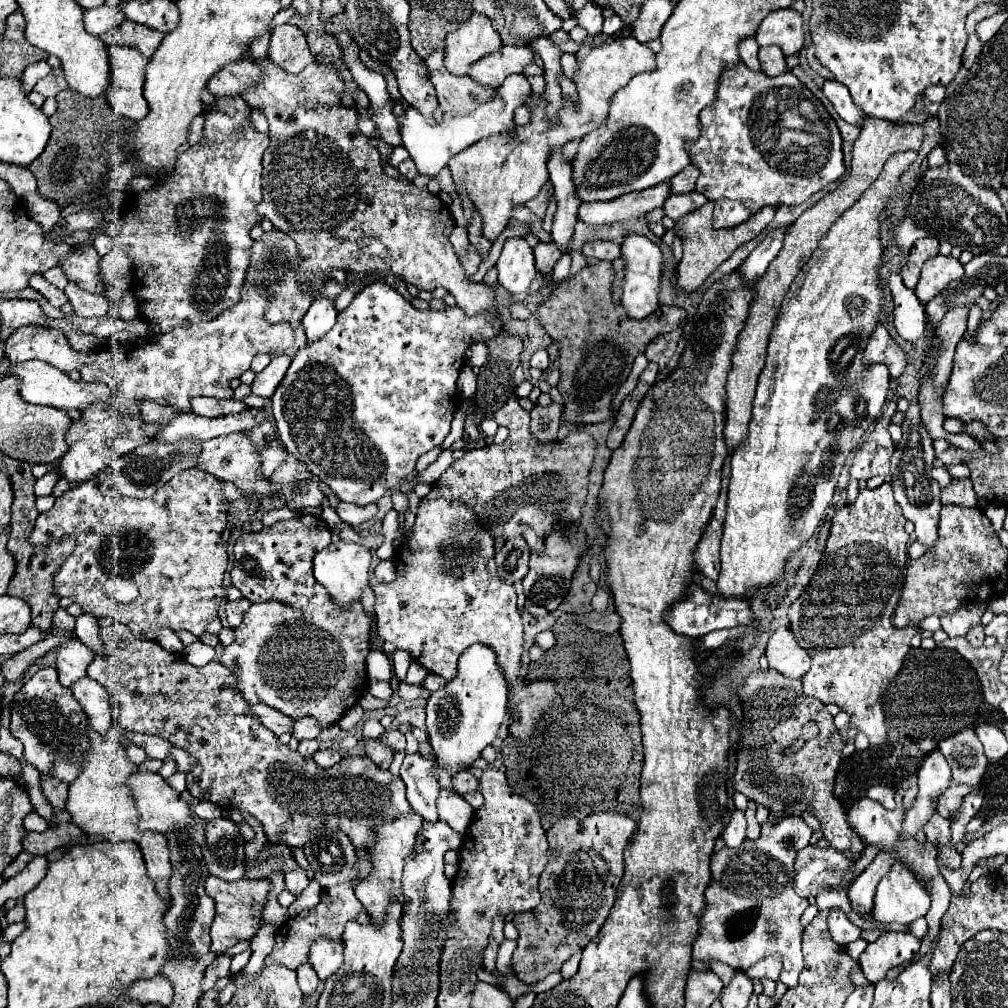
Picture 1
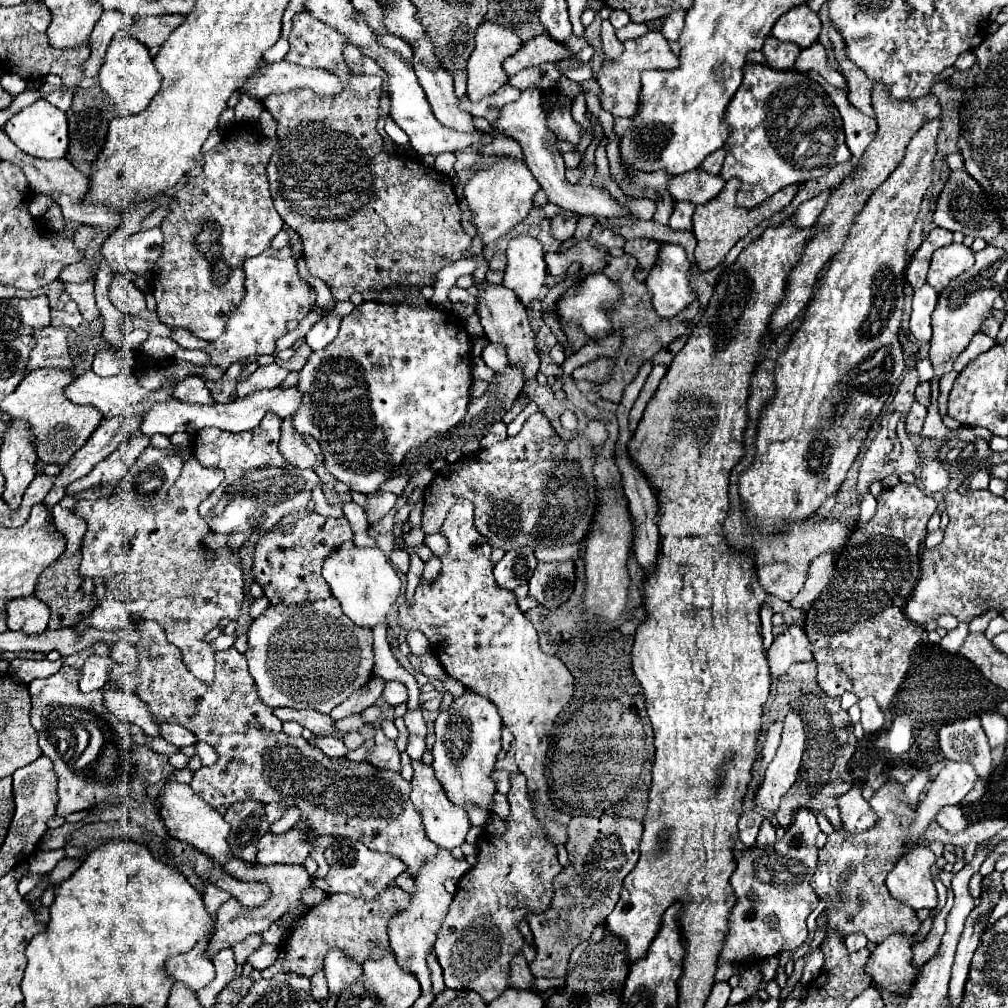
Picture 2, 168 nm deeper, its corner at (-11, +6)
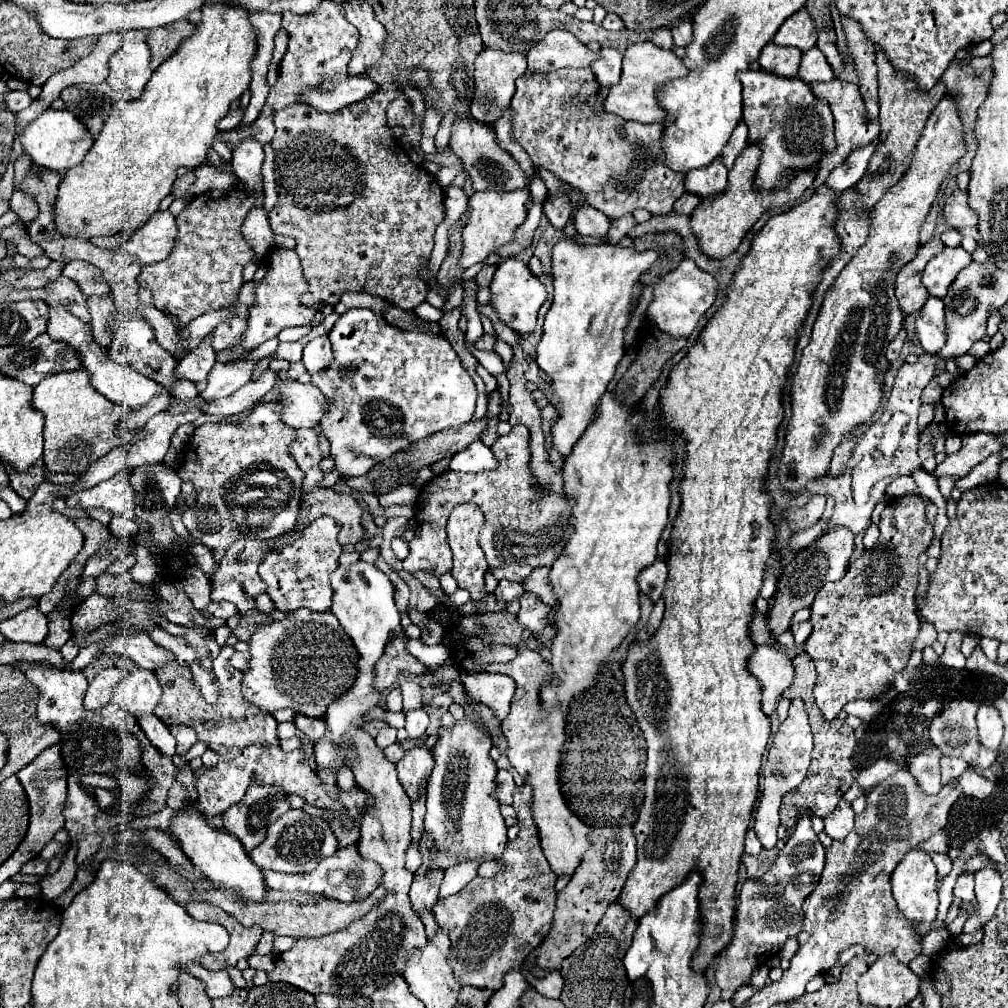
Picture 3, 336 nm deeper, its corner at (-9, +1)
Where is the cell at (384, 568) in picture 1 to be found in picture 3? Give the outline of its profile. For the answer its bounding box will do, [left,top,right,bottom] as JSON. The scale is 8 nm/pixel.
[402,425,572,581]

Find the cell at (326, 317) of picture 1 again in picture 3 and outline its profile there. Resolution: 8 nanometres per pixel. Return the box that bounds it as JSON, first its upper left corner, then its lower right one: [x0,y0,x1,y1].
[302,337,334,375]

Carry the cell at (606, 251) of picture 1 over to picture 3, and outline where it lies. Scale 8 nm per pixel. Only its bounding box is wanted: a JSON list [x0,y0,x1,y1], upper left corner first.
[574,205,610,237]

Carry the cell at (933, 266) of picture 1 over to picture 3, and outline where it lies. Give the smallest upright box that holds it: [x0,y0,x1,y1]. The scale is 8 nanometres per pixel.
[922,247,972,297]

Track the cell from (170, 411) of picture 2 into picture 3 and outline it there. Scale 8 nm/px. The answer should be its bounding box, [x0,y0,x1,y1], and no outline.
[276,379,330,427]

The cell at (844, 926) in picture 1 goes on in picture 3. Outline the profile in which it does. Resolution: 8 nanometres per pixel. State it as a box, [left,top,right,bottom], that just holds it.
[838,945,868,965]

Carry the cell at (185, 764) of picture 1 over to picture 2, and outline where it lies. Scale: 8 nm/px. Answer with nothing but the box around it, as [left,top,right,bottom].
[196,742,216,766]

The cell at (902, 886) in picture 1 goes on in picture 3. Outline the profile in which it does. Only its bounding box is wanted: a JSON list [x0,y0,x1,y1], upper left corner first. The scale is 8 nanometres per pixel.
[892,849,938,921]

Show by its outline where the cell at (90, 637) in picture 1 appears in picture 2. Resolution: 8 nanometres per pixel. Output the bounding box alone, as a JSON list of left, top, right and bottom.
[110,640,136,672]

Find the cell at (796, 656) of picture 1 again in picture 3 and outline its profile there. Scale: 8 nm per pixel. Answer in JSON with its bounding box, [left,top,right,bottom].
[748,645,794,713]

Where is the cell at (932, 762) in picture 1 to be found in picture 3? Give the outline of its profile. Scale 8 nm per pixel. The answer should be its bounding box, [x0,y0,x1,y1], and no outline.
[956,771,996,799]

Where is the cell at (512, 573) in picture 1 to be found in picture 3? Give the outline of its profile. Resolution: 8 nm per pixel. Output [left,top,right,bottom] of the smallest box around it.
[494,579,524,603]

